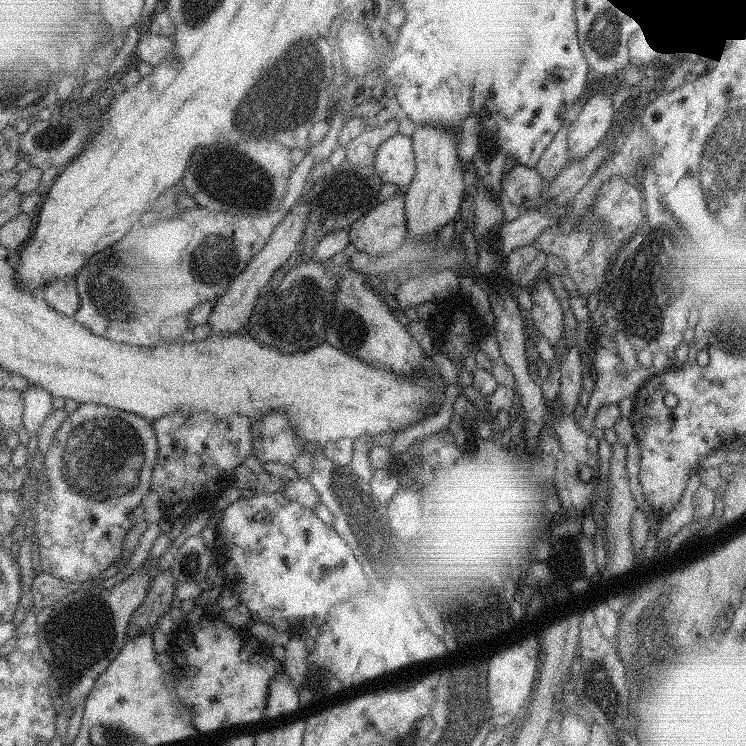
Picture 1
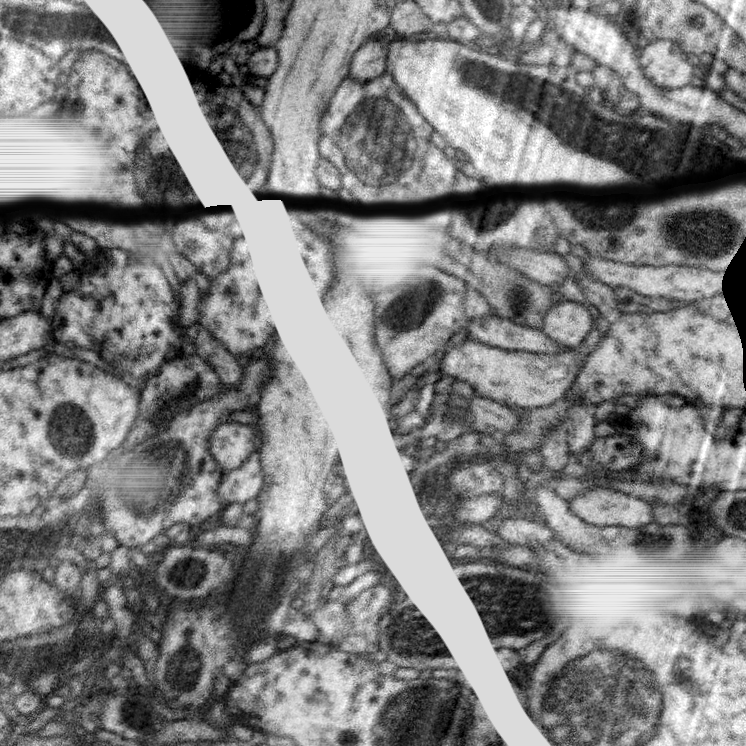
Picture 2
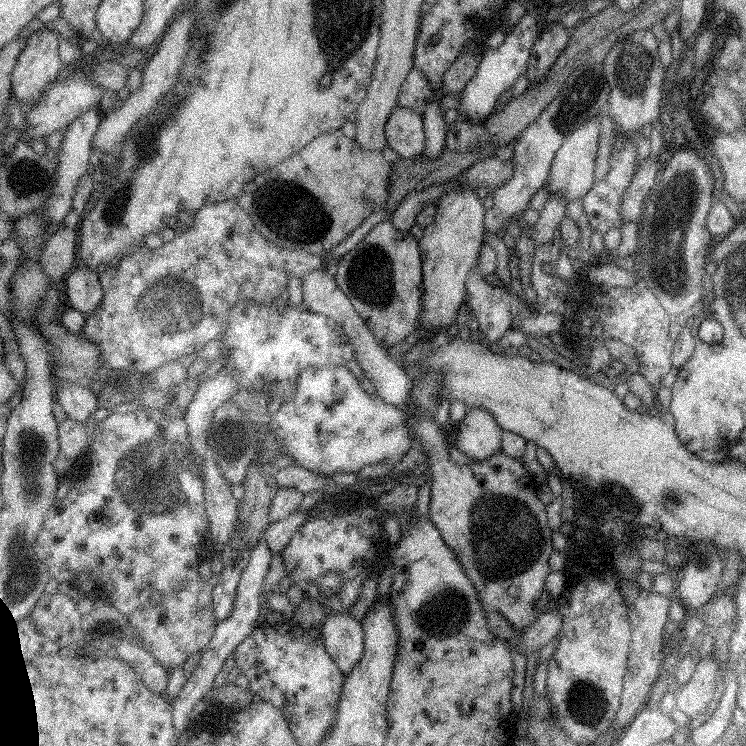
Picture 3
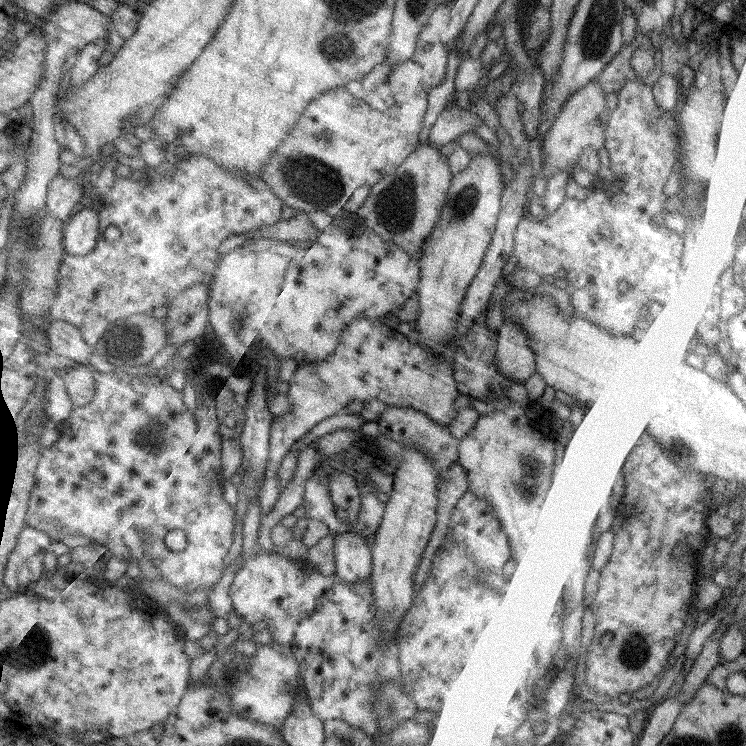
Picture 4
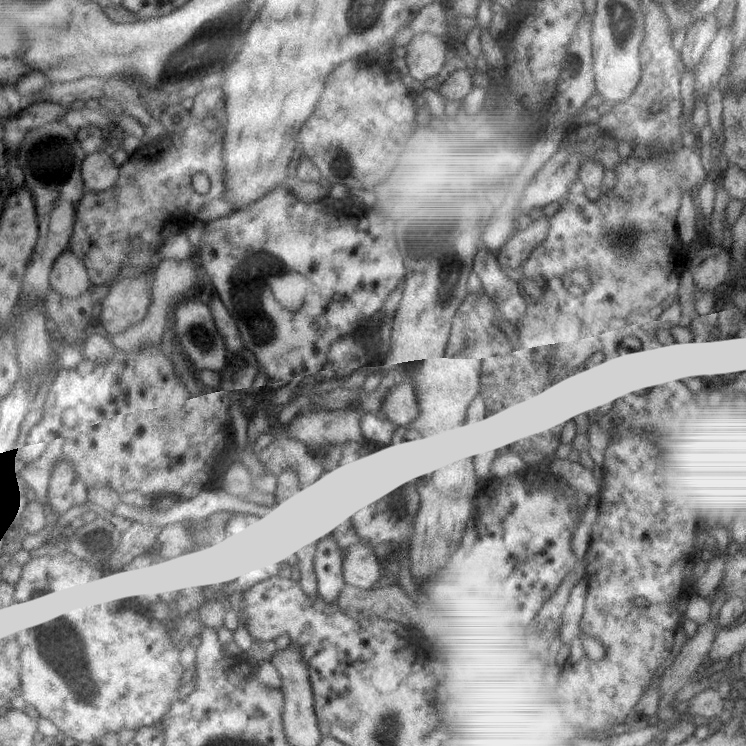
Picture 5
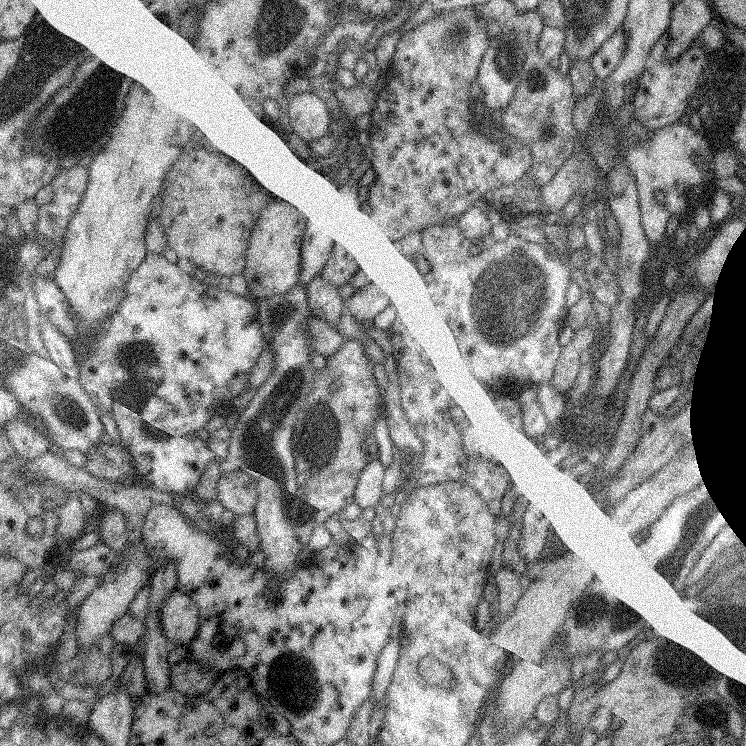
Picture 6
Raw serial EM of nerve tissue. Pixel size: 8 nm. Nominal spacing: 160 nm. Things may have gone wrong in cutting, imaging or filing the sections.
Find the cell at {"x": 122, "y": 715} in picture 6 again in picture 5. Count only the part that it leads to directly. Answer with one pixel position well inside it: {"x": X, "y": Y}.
{"x": 301, "y": 724}

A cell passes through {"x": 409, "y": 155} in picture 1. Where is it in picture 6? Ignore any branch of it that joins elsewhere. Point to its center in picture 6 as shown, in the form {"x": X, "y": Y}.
{"x": 309, "y": 118}

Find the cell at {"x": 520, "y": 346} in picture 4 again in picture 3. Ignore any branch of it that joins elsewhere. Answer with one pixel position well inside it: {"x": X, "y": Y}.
{"x": 481, "y": 437}

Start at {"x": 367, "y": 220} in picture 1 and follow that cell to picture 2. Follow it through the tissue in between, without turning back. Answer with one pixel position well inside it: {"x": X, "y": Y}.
{"x": 500, "y": 334}

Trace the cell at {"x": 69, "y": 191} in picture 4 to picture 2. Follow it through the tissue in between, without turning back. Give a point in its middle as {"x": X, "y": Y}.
{"x": 407, "y": 20}

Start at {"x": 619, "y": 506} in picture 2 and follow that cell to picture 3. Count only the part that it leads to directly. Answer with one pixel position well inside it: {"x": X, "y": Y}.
{"x": 571, "y": 175}

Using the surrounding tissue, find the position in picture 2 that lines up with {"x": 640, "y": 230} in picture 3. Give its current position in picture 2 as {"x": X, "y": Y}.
{"x": 507, "y": 575}

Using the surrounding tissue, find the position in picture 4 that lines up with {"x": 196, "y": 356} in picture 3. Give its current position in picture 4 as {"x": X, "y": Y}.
{"x": 199, "y": 314}

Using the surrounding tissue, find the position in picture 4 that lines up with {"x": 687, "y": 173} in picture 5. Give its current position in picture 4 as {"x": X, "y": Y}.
{"x": 673, "y": 129}

